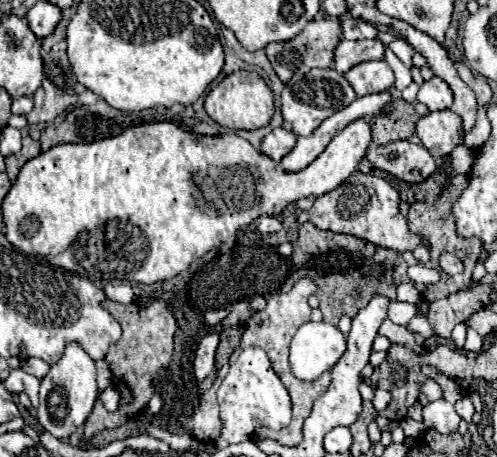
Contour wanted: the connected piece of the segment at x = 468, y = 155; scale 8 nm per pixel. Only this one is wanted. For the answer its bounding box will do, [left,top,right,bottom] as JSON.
[451,144,475,176]

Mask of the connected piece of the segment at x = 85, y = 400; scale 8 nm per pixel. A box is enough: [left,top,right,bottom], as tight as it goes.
[38,345,98,439]

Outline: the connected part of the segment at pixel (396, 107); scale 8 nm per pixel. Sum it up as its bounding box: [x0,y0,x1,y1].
[370,97,420,145]

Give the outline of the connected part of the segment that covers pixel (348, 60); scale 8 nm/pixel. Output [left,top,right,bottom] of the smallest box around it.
[334,39,384,73]

